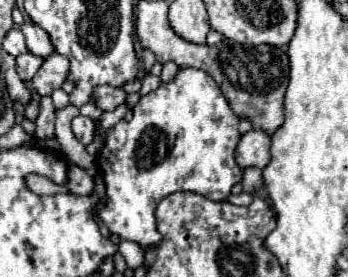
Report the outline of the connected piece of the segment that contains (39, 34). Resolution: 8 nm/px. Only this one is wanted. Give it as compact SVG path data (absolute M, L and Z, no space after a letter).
M25 22L21 26L21 32L27 38L27 48L29 48L31 54L35 54L39 58L47 58L47 56L53 54L53 46L51 46L49 34L43 28L35 26L33 22Z

